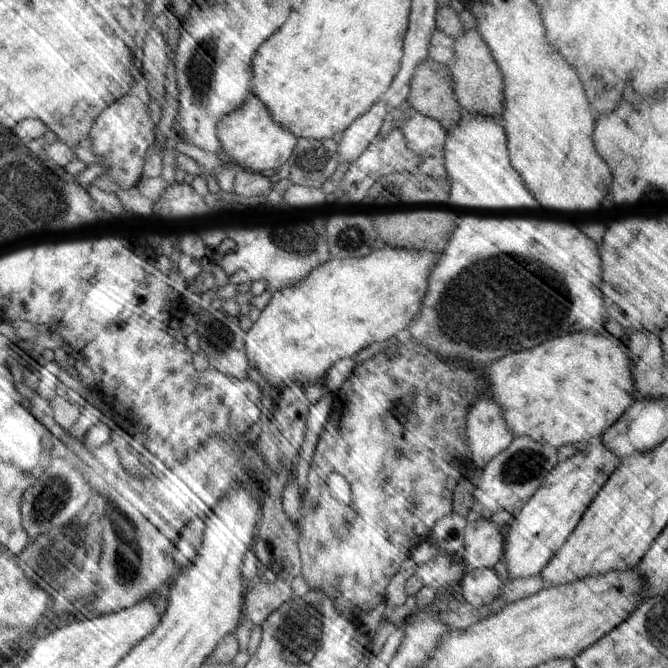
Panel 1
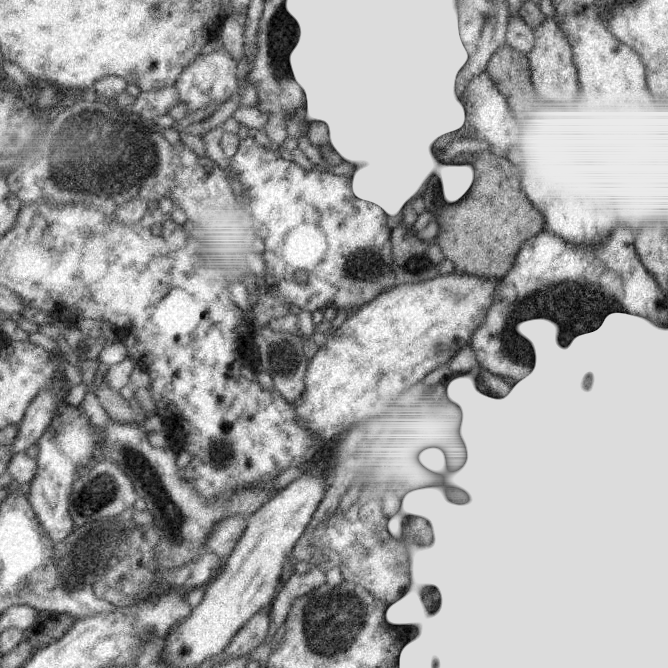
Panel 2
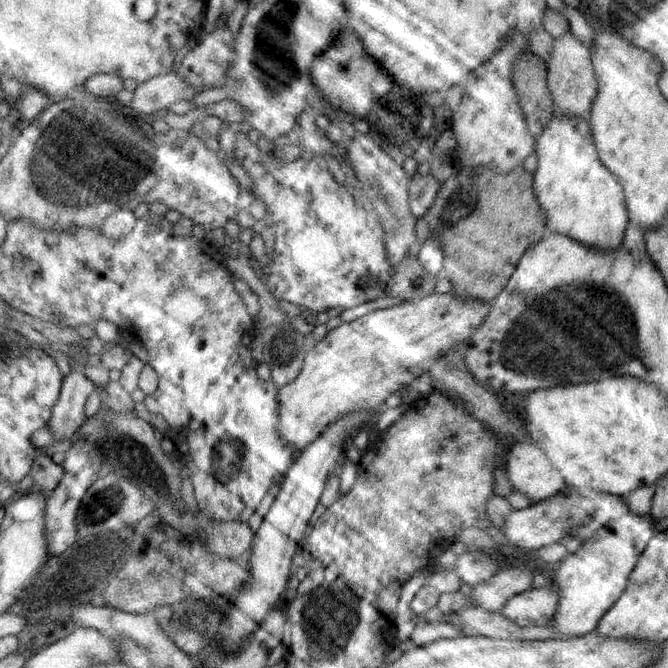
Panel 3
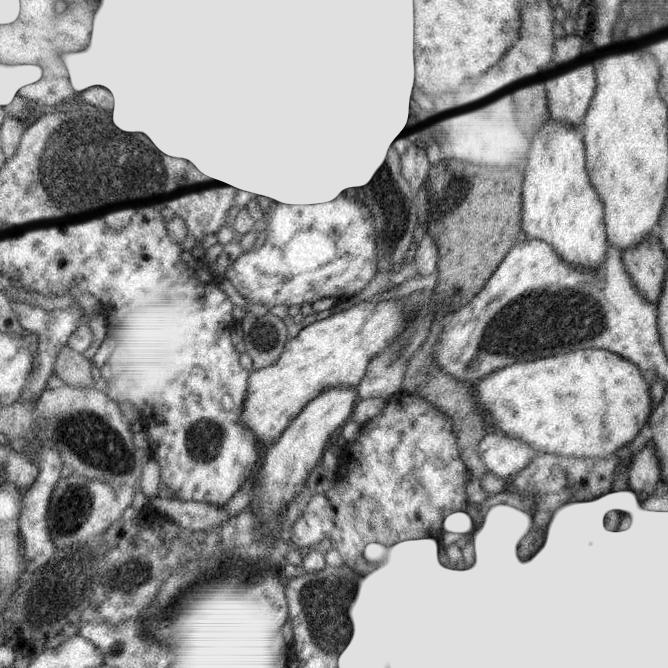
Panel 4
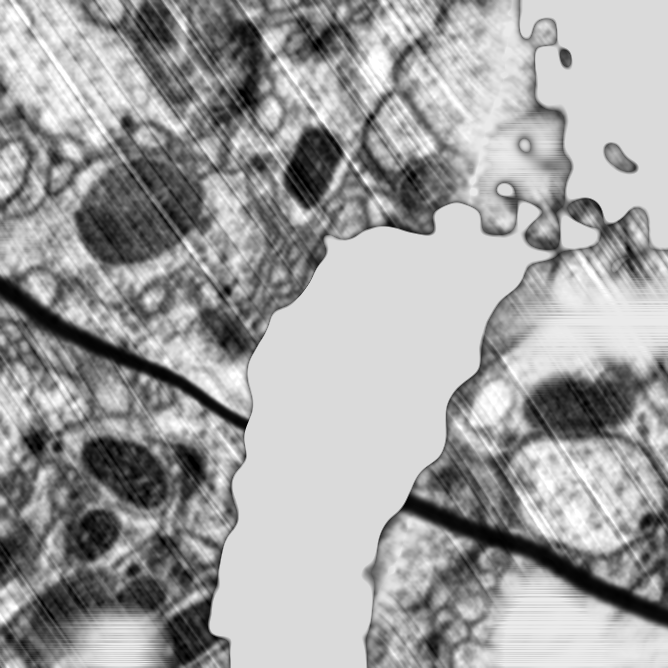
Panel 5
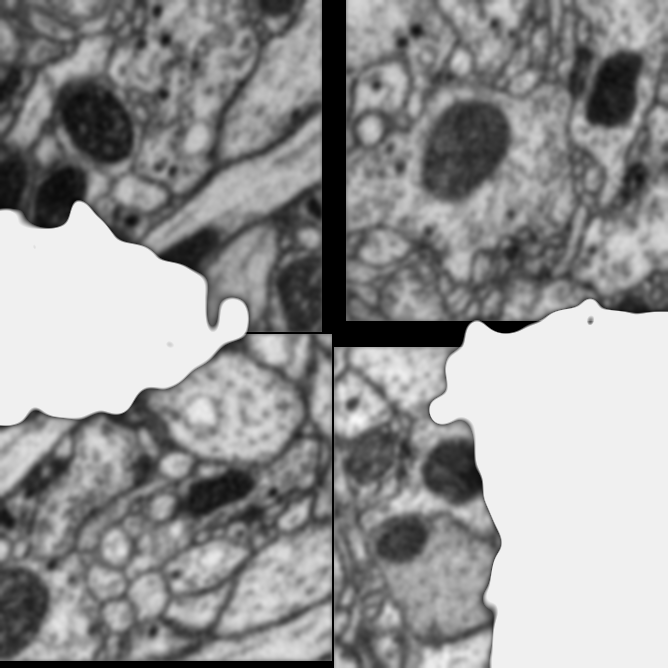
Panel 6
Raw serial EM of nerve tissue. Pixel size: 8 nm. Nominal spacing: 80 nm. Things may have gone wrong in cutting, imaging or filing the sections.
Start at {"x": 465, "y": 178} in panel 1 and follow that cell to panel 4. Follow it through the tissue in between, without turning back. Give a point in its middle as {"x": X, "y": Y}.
{"x": 556, "y": 203}

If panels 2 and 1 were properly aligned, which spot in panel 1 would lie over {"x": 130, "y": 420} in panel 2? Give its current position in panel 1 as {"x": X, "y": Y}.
{"x": 70, "y": 415}

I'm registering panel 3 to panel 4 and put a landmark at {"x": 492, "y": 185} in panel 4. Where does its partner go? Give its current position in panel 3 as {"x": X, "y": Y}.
{"x": 503, "y": 194}

